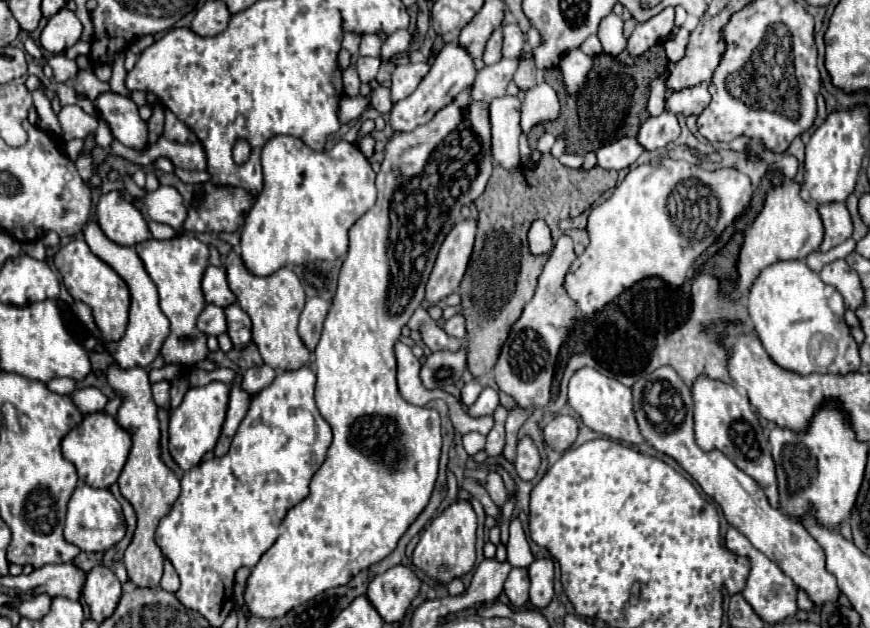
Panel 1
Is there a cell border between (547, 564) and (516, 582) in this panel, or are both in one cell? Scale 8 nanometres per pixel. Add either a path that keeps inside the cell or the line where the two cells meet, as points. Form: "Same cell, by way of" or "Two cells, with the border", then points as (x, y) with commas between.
Two cells, with the border (528, 568), (528, 574), (530, 579), (530, 602)

